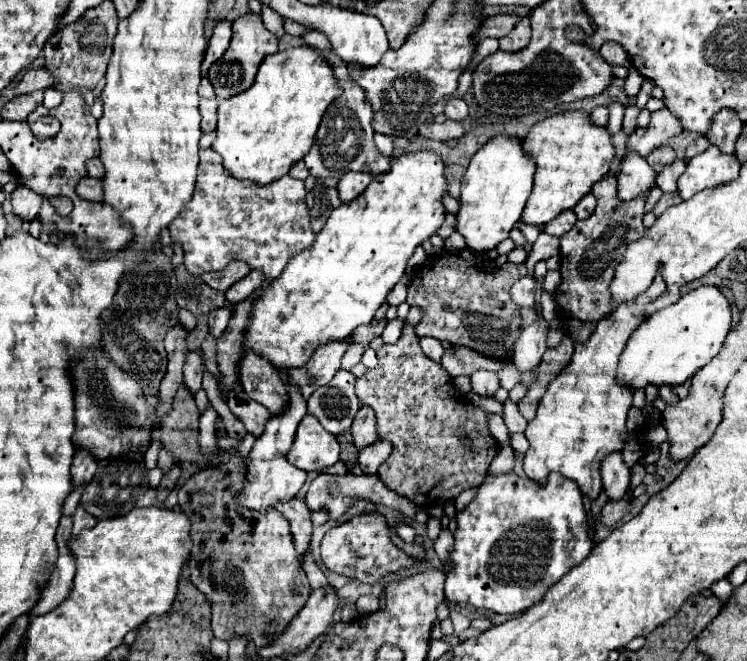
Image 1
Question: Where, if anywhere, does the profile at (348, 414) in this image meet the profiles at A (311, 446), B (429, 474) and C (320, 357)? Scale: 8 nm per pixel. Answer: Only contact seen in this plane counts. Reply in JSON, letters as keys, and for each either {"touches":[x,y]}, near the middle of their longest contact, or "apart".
{"A":{"touches":[321,424]},"B":{"touches":[356,393]},"C":{"touches":[330,381]}}

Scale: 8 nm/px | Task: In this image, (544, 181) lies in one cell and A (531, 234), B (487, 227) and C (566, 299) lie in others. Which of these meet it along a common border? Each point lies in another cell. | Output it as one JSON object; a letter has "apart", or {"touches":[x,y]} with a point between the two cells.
{"A":{"touches":[532,223]},"B":{"touches":[532,177]},"C":{"touches":[595,182]}}

